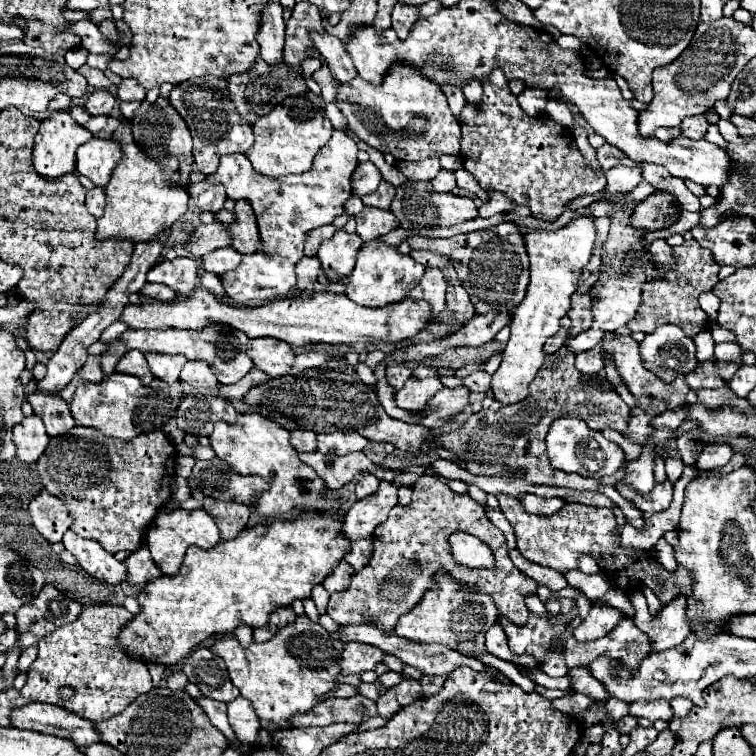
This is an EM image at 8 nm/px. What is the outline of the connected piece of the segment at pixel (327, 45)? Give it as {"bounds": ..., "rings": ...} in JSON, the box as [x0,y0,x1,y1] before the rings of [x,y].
{"bounds":[311,33,357,83],"rings":[[[311,33],[311,39],[315,43],[315,47],[319,49],[319,53],[323,55],[323,59],[327,61],[333,77],[341,83],[349,83],[353,77],[357,77],[357,69],[353,65],[353,61],[349,59],[345,47],[341,45],[341,41],[329,33]]]}

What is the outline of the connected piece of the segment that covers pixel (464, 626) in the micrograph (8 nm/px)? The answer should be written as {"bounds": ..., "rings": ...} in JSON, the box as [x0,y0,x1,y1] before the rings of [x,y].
{"bounds":[395,573,537,691],"rings":[[[441,573],[437,575],[435,581],[437,581],[437,585],[427,591],[425,599],[413,611],[399,617],[399,621],[395,625],[395,635],[401,635],[415,643],[441,643],[459,653],[475,653],[473,655],[475,659],[509,675],[509,679],[513,679],[513,683],[517,683],[523,691],[535,691],[535,687],[537,687],[535,681],[525,677],[517,665],[503,661],[485,651],[485,633],[497,621],[497,607],[495,607],[493,599],[489,595],[471,593],[467,589],[461,589],[459,583],[455,583],[453,579],[449,579],[447,575],[441,575]]]}

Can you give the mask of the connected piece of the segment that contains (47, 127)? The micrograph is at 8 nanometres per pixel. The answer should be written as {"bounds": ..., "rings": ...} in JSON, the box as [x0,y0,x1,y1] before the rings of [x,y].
{"bounds":[33,111,93,177],"rings":[[[53,111],[47,119],[41,121],[41,129],[35,135],[35,145],[33,145],[33,165],[39,175],[49,175],[49,177],[61,177],[65,173],[75,171],[75,153],[77,147],[83,145],[85,141],[93,139],[93,133],[87,131],[83,125],[79,125],[67,111]]]}

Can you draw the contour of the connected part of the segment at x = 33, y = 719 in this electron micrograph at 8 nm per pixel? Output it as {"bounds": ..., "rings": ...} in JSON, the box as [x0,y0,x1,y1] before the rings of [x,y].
{"bounds":[11,703,99,747],"rings":[[[31,703],[11,713],[11,723],[17,729],[31,729],[45,735],[57,735],[75,741],[79,747],[87,747],[99,741],[95,723],[89,719],[81,719],[71,711],[65,711],[57,705]]]}

